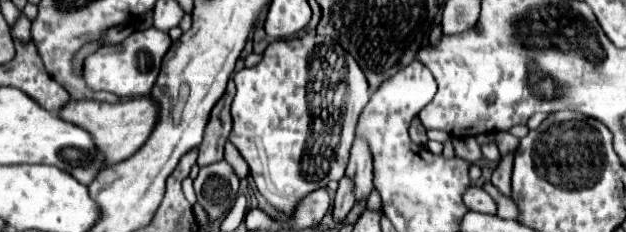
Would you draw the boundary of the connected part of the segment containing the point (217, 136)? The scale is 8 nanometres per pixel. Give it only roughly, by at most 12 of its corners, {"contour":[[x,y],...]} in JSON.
{"contour":[[235,82],[211,110],[197,164],[223,160],[231,134]]}

